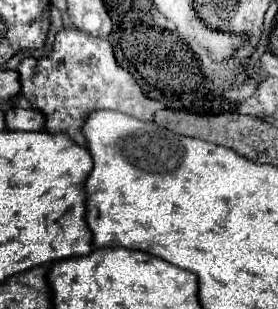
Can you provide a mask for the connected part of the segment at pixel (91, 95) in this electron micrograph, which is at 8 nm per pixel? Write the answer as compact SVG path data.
M62 29L56 35L54 49L44 59L24 59L18 67L22 97L30 101L32 107L44 113L48 133L68 133L78 145L86 145L82 133L84 121L90 113L98 109L124 111L136 119L154 121L154 113L164 109L160 101L148 99L134 77L122 69L112 53L112 45L100 37L88 37L78 29Z

